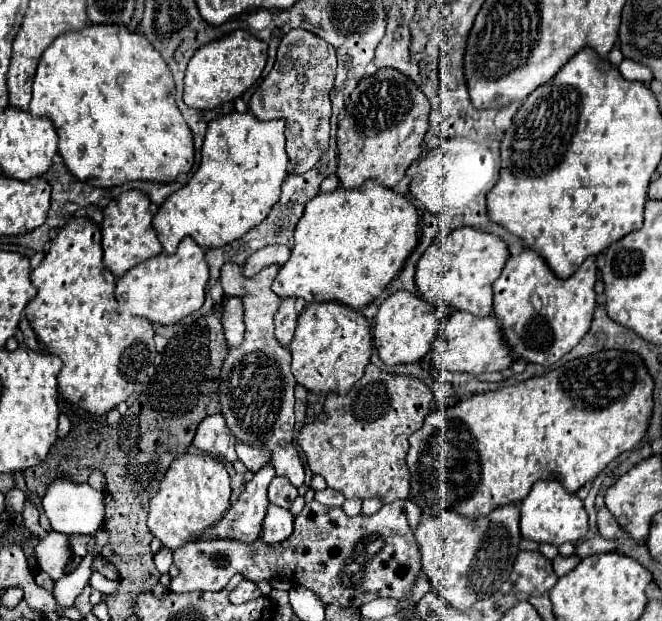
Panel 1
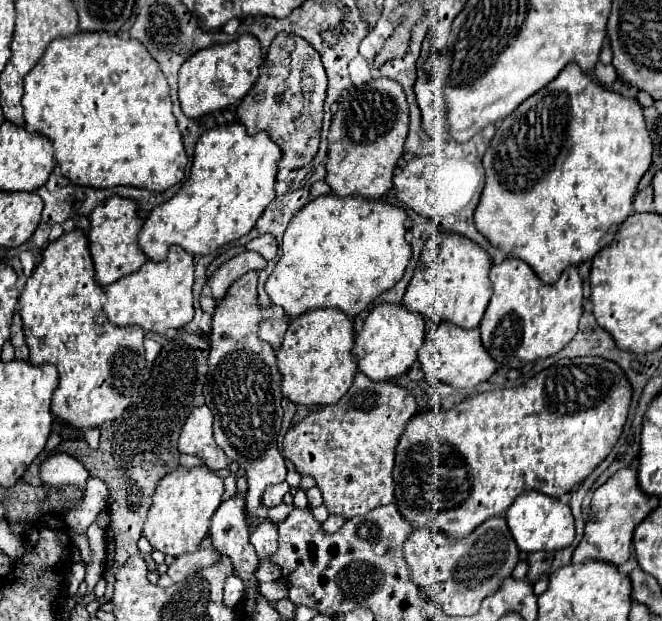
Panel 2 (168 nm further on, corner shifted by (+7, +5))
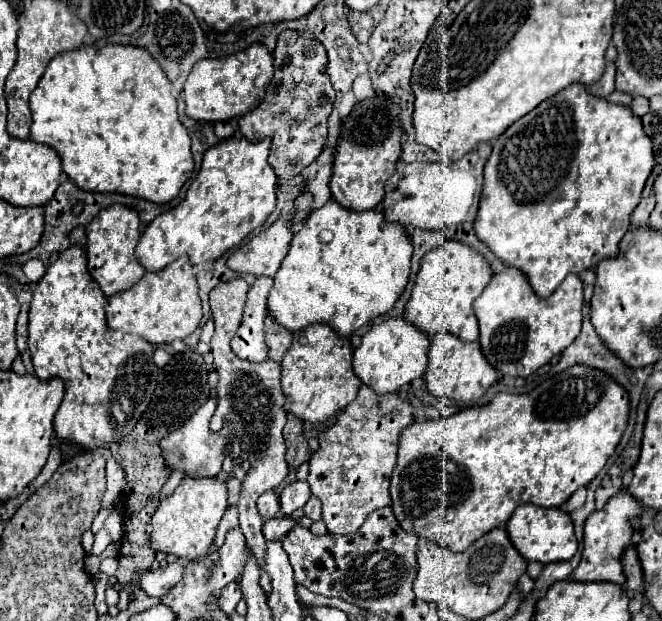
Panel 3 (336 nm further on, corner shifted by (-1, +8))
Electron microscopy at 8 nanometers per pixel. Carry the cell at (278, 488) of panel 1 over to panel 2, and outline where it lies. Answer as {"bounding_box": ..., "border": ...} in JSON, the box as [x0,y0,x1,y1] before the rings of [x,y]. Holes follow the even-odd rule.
{"bounding_box":[262,482,288,508],"border":[[[282,482],[282,484],[272,484],[272,486],[268,486],[268,488],[264,490],[262,504],[264,504],[266,508],[272,508],[272,506],[276,506],[276,504],[282,502],[282,498],[284,498],[286,492],[288,492],[288,484],[286,484],[286,482]]]}

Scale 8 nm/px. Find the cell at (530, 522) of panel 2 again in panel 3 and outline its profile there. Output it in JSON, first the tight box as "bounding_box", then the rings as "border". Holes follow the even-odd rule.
{"bounding_box":[506,503,578,565],"border":[[[524,503],[512,513],[510,521],[506,523],[506,531],[510,535],[510,541],[514,543],[514,547],[520,551],[524,559],[540,561],[542,565],[548,565],[554,561],[566,561],[578,549],[578,541],[574,535],[574,523],[570,515],[562,511],[560,507],[546,509],[546,507],[536,507],[532,503]]]}

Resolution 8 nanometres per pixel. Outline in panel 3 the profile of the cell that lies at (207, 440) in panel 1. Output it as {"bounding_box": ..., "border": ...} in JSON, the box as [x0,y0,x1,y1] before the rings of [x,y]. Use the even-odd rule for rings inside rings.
{"bounding_box":[162,397,226,477],"border":[[[210,397],[178,431],[162,439],[162,455],[172,469],[182,469],[188,477],[216,477],[222,471],[226,457],[226,439],[220,433],[210,431],[210,419],[216,411],[216,399]]]}

